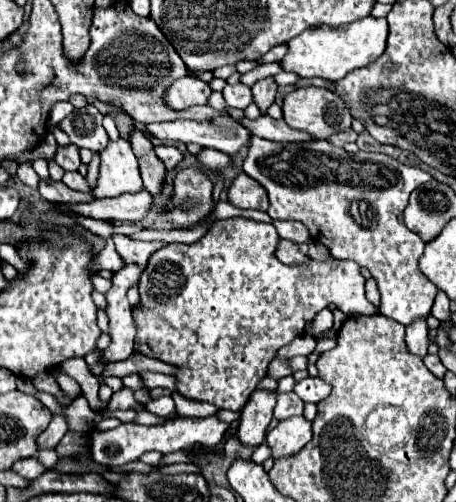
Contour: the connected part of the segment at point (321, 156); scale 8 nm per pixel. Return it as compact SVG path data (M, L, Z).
M258 136L250 140L244 172L266 188L272 220L302 222L334 258L354 260L370 270L382 296L380 312L386 318L408 326L430 314L438 288L418 268L424 242L402 220L410 192L433 180L430 174L404 166L386 154L362 150L348 154L326 140L280 144Z

